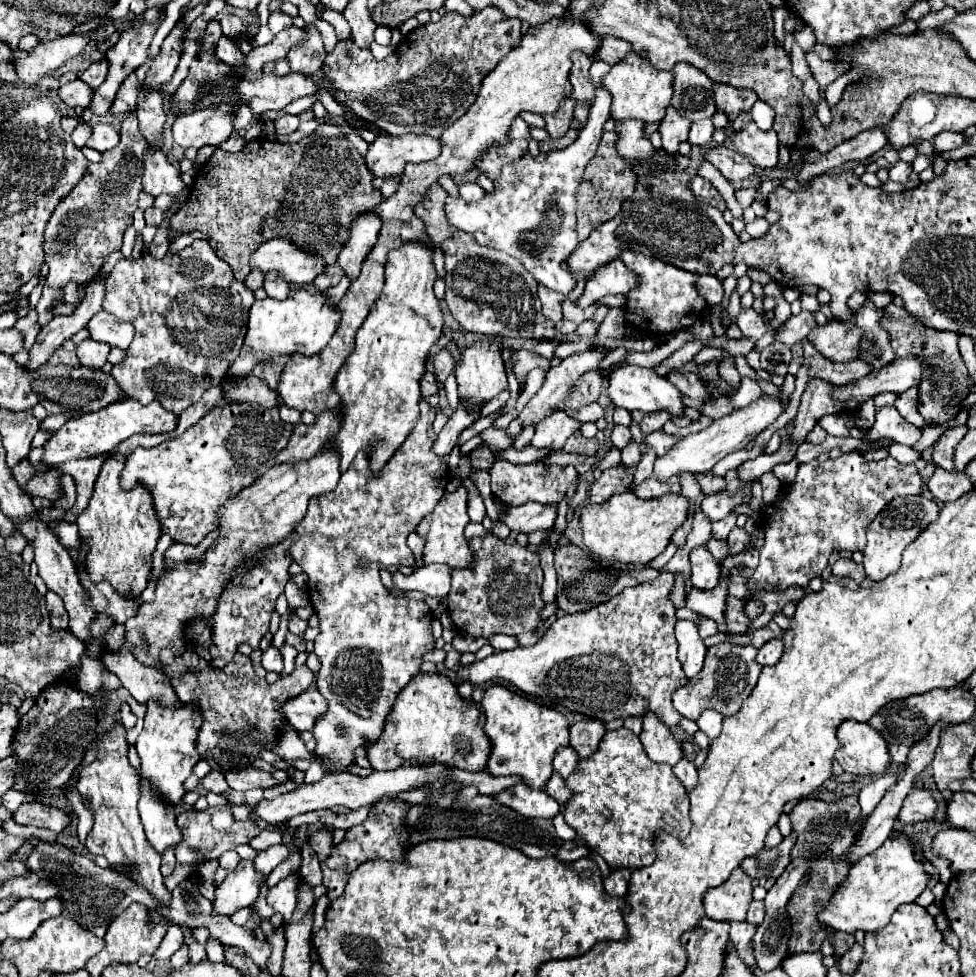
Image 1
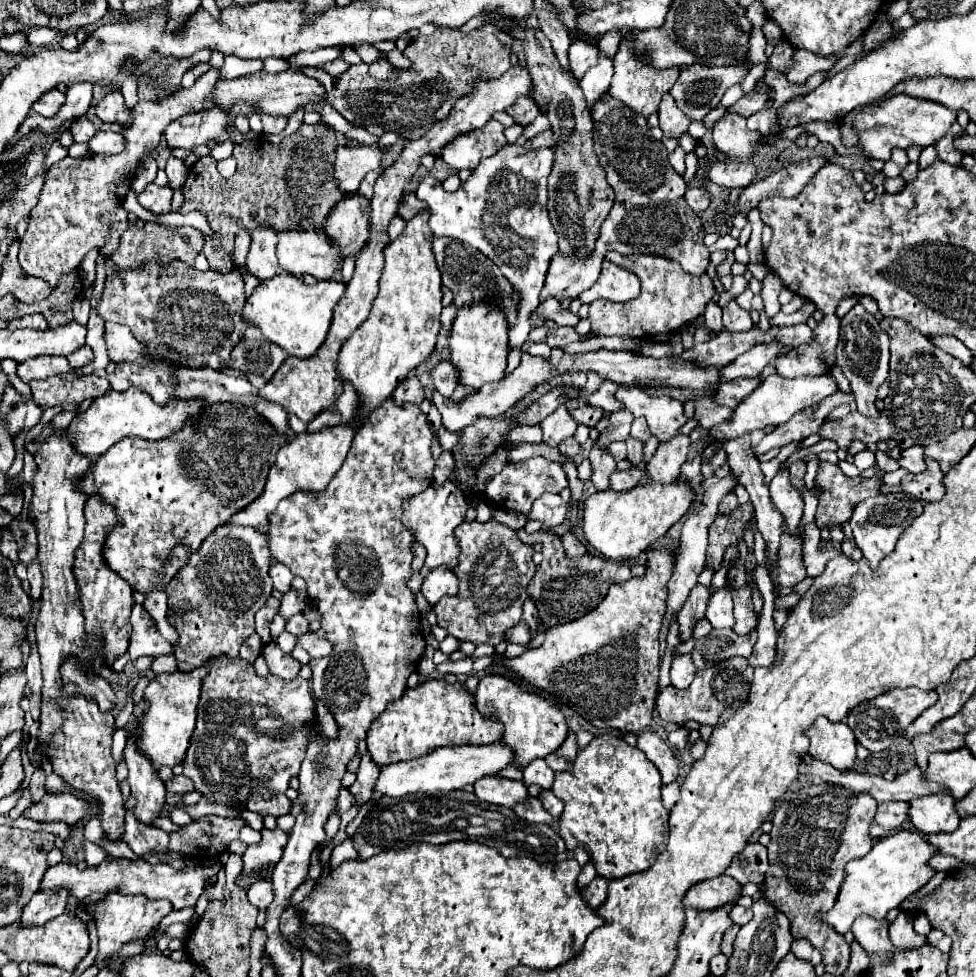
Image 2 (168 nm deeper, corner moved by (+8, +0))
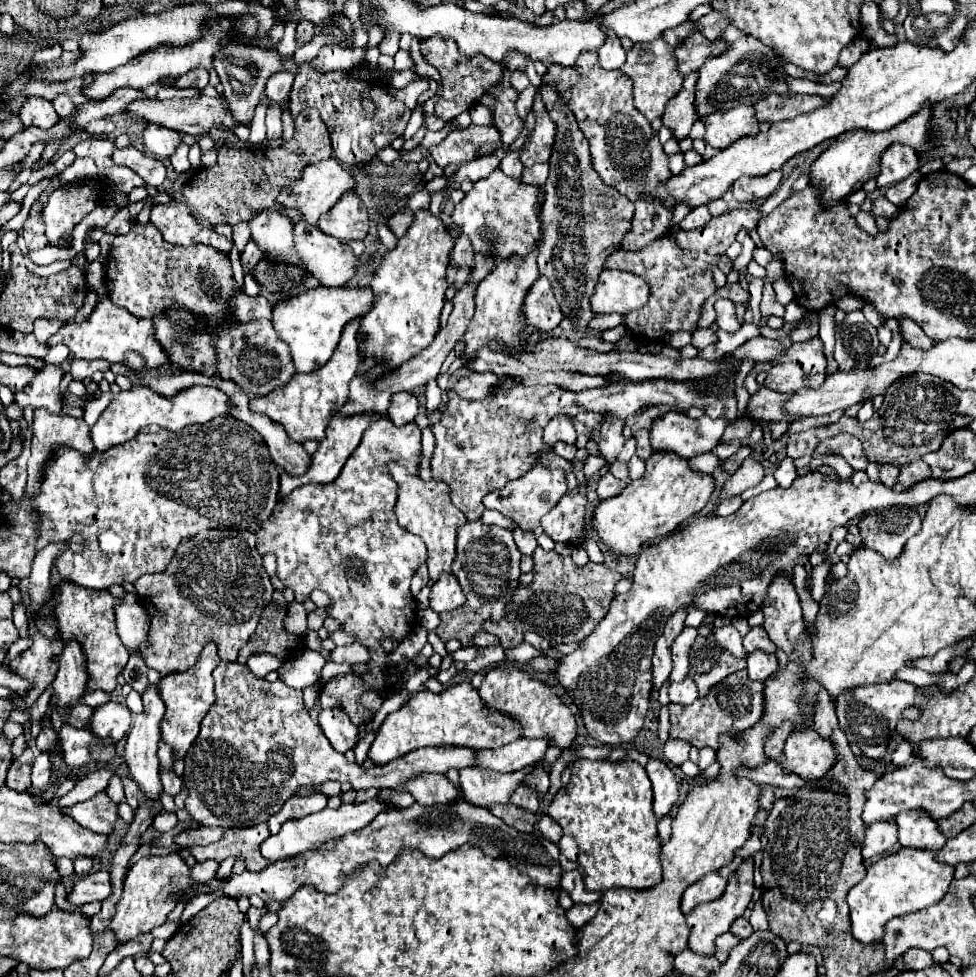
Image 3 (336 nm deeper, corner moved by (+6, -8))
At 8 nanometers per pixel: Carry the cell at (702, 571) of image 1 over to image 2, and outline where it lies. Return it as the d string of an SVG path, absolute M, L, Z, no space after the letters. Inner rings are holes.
M697 583L697 585L691 589L691 593L689 593L687 601L683 603L681 611L677 613L677 621L679 621L679 629L681 629L681 633L683 633L683 641L687 641L687 639L691 637L691 629L693 629L695 621L703 619L709 595L711 595L711 593L709 593L709 587Z

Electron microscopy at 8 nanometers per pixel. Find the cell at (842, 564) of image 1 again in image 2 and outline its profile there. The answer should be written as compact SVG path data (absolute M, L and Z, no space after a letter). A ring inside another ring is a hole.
M844 538L843 542L841 543L841 550L845 556L855 561L858 561L863 557L862 552L856 546L853 539Z

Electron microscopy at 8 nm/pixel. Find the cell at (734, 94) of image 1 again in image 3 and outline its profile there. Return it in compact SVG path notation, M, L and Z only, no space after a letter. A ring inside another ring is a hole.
M769 95L755 103L757 121L783 121L823 107L829 99L821 95Z

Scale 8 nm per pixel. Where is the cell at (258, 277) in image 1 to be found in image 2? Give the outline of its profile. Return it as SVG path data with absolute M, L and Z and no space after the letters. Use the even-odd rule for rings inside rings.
M239 231L239 235L235 237L235 253L233 253L237 271L245 269L245 257L249 253L249 243L251 243L251 235L247 231Z

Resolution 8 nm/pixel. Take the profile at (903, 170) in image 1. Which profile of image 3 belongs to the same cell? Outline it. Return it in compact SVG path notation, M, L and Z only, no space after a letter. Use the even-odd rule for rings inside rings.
M893 143L881 155L881 173L877 177L877 189L891 187L893 183L903 181L917 169L917 151L907 145Z

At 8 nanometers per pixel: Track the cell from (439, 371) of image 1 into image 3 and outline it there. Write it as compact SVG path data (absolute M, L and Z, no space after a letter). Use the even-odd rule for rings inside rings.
M471 373L469 377L463 377L459 381L455 381L455 391L457 395L461 395L463 399L469 399L469 401L481 401L489 395L491 389L499 387L501 381L495 373Z

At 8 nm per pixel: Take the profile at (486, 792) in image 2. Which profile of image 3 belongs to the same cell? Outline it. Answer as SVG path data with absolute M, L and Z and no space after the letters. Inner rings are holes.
M467 767L459 771L459 785L469 803L479 807L491 807L493 803L507 803L523 777L523 771L497 775L481 767Z

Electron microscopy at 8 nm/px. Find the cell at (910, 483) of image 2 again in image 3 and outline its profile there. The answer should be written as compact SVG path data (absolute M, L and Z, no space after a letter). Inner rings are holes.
M913 461L901 467L899 477L897 477L897 487L899 489L907 489L913 483L919 483L921 479L929 479L929 467L925 465L925 461Z

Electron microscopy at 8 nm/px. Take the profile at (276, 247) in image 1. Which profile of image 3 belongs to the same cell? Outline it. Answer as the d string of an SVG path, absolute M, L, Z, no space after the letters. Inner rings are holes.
M305 225L305 233L295 235L295 249L303 265L325 287L343 287L357 273L359 259L351 247L325 235L315 225Z

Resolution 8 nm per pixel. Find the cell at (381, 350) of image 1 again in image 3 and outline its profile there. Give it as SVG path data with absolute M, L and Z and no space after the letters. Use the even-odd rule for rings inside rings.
M418 210L411 227L399 239L397 247L393 251L387 251L385 257L381 259L381 265L379 265L373 281L371 281L371 289L379 299L377 299L375 307L361 319L359 347L361 347L361 357L369 357L369 355L387 357L387 361L373 367L371 371L367 371L365 373L367 379L375 379L377 375L383 375L389 369L399 367L401 363L409 361L419 351L423 351L435 339L435 335L439 331L439 315L441 315L441 309L443 309L445 289L447 289L445 271L447 271L447 265L449 265L449 259L451 259L453 245L455 245L455 239L451 237L451 233L443 225L441 218L431 215L428 210Z

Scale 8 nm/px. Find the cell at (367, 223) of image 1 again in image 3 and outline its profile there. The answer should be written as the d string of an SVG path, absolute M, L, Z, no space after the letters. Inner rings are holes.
M345 191L341 199L321 215L319 229L339 241L363 241L369 229L369 213L357 193Z

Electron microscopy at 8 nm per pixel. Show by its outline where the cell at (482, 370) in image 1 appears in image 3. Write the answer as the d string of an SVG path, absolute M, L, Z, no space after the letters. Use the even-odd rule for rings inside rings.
M537 247L525 255L511 255L509 259L503 259L501 263L497 263L495 271L489 273L477 287L477 295L475 295L475 315L465 331L465 353L463 353L463 361L471 361L475 357L475 351L479 347L485 347L485 343L489 343L489 339L501 339L501 343L509 343L509 347L521 347L523 343L519 341L519 331L525 329L525 325L521 323L519 315L521 315L521 299L525 299L525 291L529 291L529 287L539 279L539 271L537 271Z

